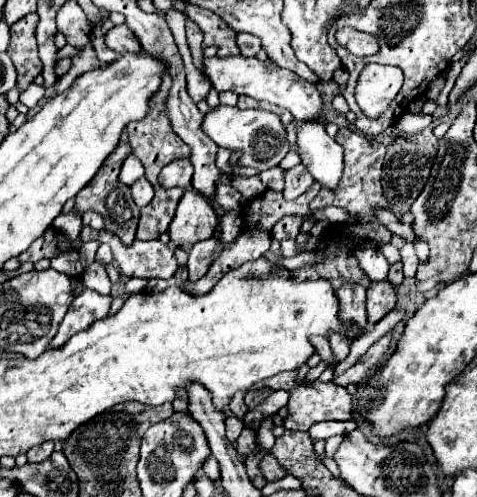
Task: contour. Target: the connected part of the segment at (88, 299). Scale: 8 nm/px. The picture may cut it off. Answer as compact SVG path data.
M85 289L83 295L75 297L73 303L69 305L69 311L65 319L59 325L57 335L49 343L51 349L63 347L75 333L89 329L91 323L107 317L107 311L111 307L111 297L103 297L91 289Z

